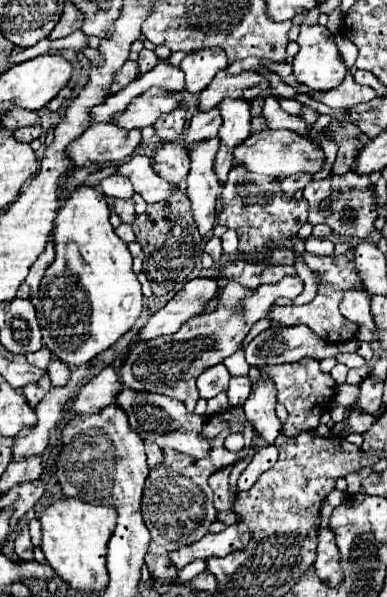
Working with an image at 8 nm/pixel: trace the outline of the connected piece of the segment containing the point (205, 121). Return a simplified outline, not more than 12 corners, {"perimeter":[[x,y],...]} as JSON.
{"perimeter":[[218,108],[196,112],[182,138],[186,152],[214,138],[220,128]]}

